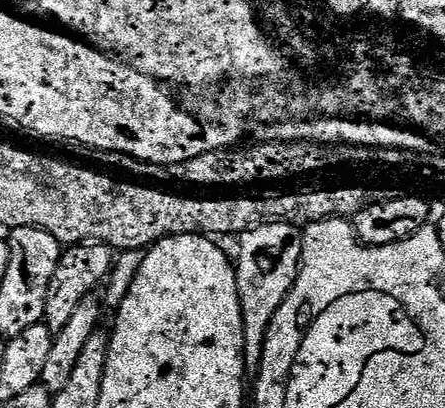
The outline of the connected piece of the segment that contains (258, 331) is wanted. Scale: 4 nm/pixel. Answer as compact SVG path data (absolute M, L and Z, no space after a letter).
M263 225L256 229L249 229L246 233L240 234L237 245L237 257L235 253L235 268L237 271L237 290L239 291L239 303L241 304L241 318L243 319L243 339L245 340L245 372L246 374L256 374L257 370L261 368L261 351L265 346L265 337L269 333L269 324L275 319L275 315L279 311L279 307L287 299L287 295L293 289L293 283L297 275L299 257L295 250L298 248L299 241L295 236L293 238L294 230L283 225Z

